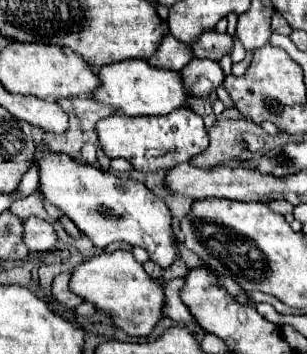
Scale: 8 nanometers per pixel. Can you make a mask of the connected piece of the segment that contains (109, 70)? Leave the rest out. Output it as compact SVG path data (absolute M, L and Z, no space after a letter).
M126 59L122 63L110 63L104 65L98 71L98 77L102 79L102 85L92 93L94 99L108 103L122 111L124 115L166 115L174 109L186 107L188 99L192 97L184 83L180 71L170 71L162 67L154 67L146 63L144 59Z

